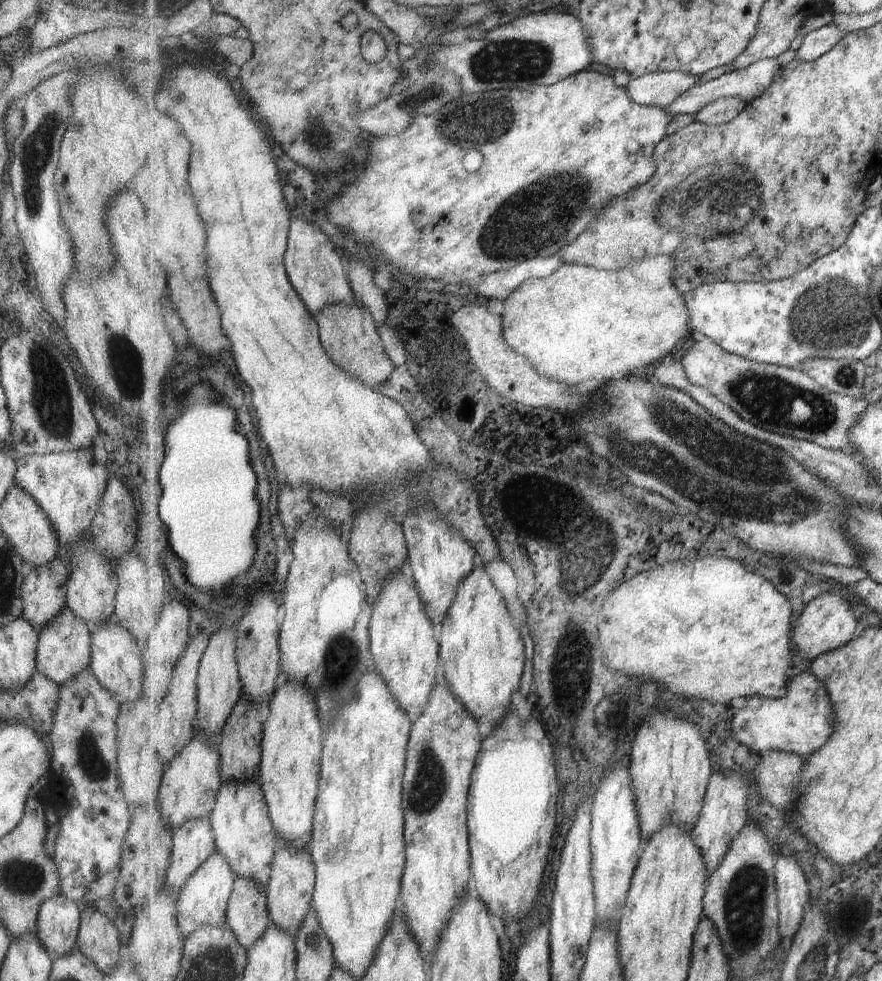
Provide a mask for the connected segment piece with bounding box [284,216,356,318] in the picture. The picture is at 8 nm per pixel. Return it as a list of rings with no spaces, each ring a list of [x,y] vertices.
[[[291,216],[288,249],[284,258],[289,278],[312,314],[319,314],[329,305],[356,303],[354,292],[349,281],[347,265],[341,262],[337,251],[325,232],[317,226],[311,226],[305,217]]]

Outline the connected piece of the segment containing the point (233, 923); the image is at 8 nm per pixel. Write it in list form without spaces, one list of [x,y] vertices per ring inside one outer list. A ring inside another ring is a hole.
[[[237,877],[228,904],[226,922],[241,946],[247,950],[255,946],[266,935],[272,922],[266,888],[261,887],[254,879]]]

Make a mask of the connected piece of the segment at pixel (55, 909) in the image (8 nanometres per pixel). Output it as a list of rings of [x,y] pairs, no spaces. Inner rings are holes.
[[[61,894],[45,899],[36,914],[36,936],[54,961],[75,948],[79,910],[75,901]]]

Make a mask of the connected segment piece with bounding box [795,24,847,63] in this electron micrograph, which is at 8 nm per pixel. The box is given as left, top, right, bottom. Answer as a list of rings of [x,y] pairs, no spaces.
[[[828,24],[807,34],[801,46],[795,51],[795,59],[801,63],[817,60],[829,52],[847,33],[838,30],[837,25]]]

